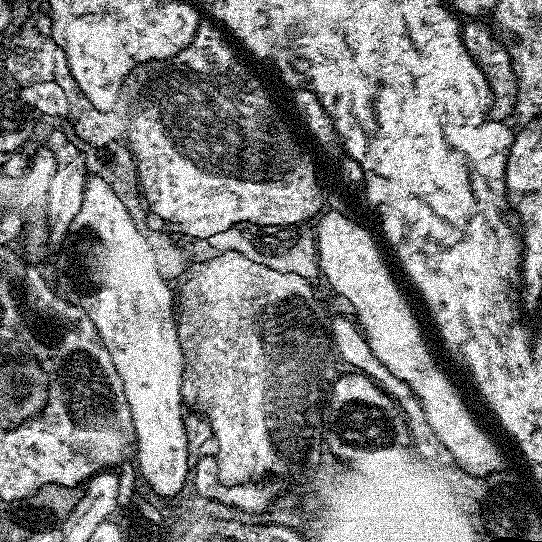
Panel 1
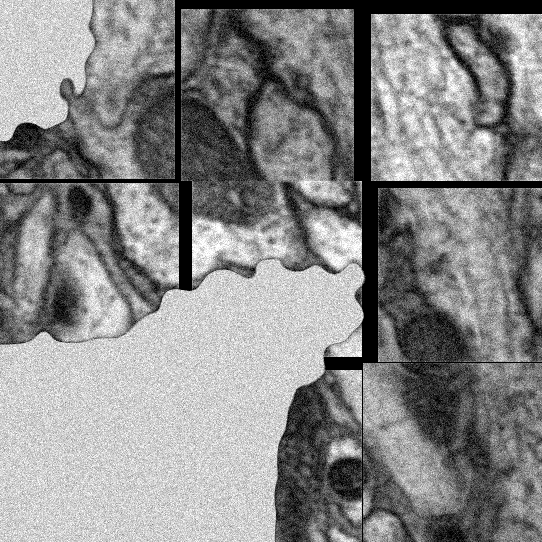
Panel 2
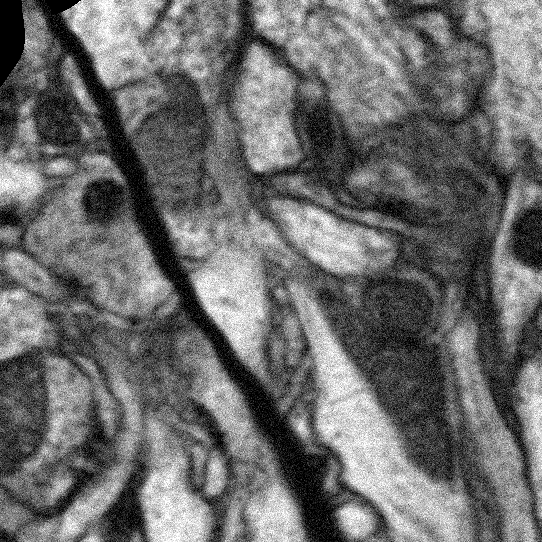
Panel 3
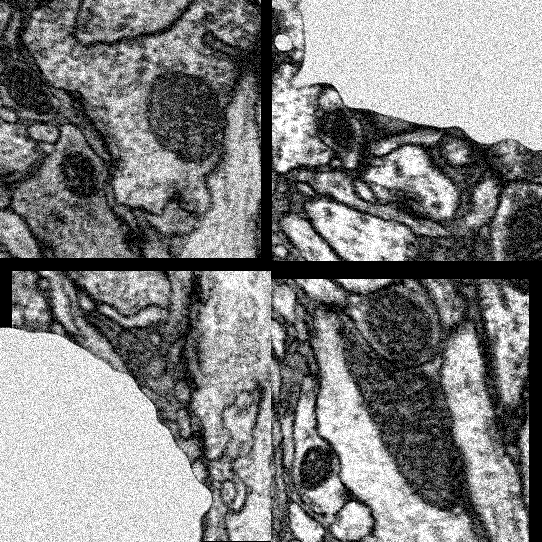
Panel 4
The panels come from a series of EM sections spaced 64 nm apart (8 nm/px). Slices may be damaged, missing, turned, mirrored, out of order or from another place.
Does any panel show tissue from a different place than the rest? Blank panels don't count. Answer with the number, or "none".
none

